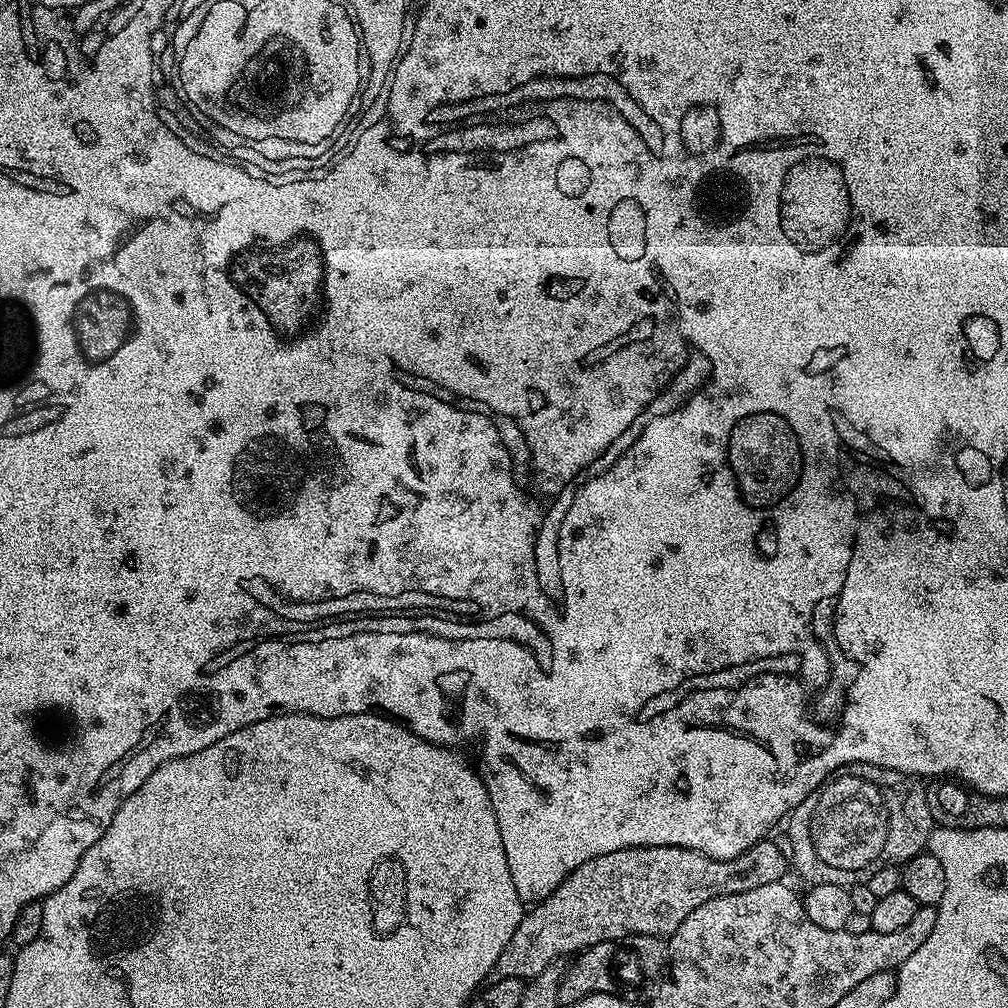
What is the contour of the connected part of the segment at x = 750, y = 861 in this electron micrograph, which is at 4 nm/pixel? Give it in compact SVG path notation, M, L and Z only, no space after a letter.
M772 838L760 840L750 850L738 854L738 858L719 860L710 858L701 852L686 850L678 846L646 846L645 848L627 848L614 850L614 854L602 854L598 858L590 858L590 862L582 862L578 870L574 870L542 901L533 903L525 911L518 922L518 930L514 930L514 938L506 942L506 950L498 958L494 972L497 977L518 978L525 982L534 979L546 966L557 963L559 956L571 957L598 942L627 941L634 936L671 937L673 932L702 906L702 902L710 902L710 898L718 898L726 894L742 894L746 890L755 890L758 886L770 886L781 883L784 875L790 872L790 860L785 849L772 841Z

